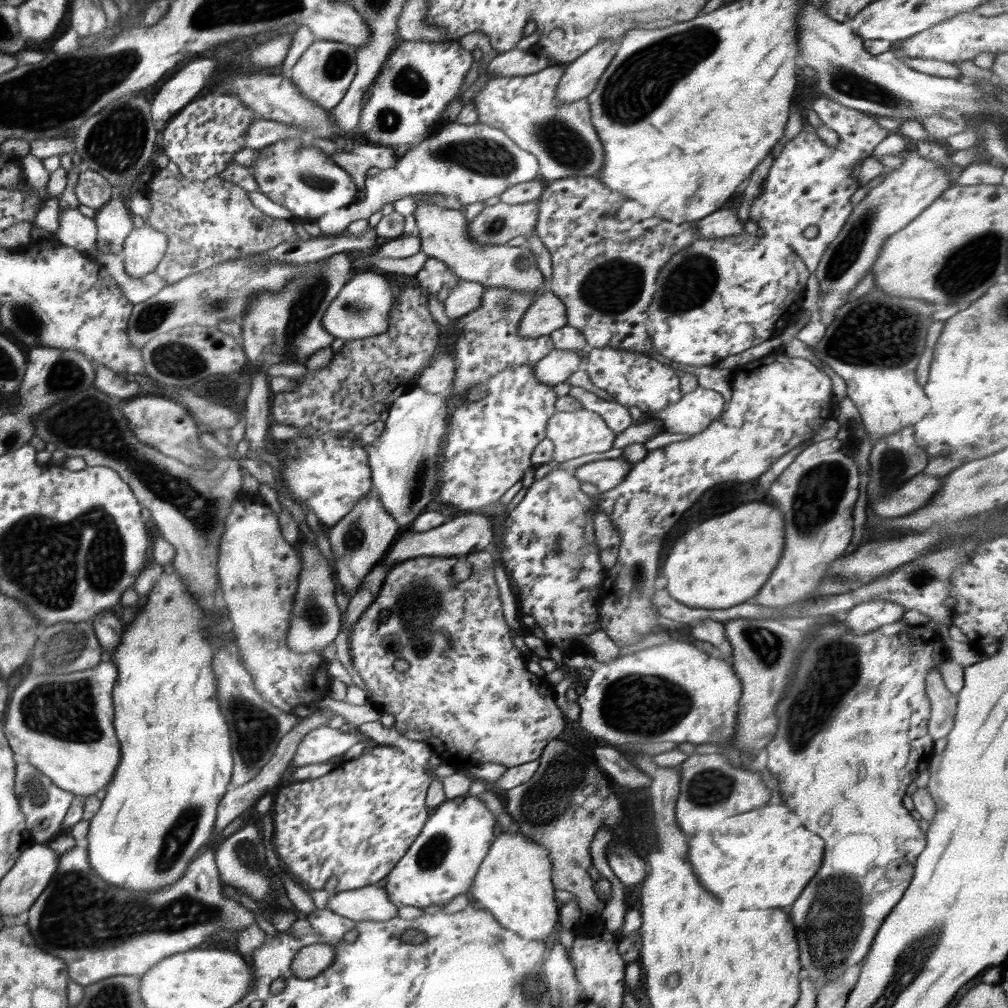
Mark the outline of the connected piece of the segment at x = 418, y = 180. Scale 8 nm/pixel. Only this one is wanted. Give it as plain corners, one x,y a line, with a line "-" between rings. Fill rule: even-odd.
450,122
444,124
428,140
414,146
394,163
393,167
382,169
375,176
365,176
365,198
360,202
352,202
350,205
339,208
336,211
322,213
315,223
320,227
321,236
336,236
345,233
346,228
356,220
368,219
372,213
382,209
384,204
394,203
401,198
411,194
440,193
450,201
460,200
467,206
476,201
485,202
492,196
500,196
508,187
528,182
539,178
540,165
538,159
520,148
509,136
506,136
500,129
488,126
484,123
460,124

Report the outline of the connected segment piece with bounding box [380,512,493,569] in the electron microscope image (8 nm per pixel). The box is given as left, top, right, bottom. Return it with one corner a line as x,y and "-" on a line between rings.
469,513
458,518
448,518
444,524
426,532
412,532
406,530
399,534
390,546
380,564
390,569
393,565
420,556
463,557
468,554
490,549
492,543
492,522
482,514

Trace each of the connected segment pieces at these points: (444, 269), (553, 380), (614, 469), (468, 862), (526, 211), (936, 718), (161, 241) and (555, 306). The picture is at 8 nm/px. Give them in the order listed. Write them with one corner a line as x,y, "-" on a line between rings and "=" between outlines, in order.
428,257
422,269
414,277
418,286
424,286
428,295
438,295
438,292
444,288
452,290
461,281
460,277
454,274
446,263
434,257
=
554,348
534,364
534,377
540,383
556,385
579,370
581,363
582,355
578,353
578,349
572,351
=
622,457
614,460
596,460
576,468
574,475
583,483
596,485
600,494
617,488
624,482
632,466
632,463
=
460,795
446,799
430,811
416,840
386,876
384,888
388,891
388,899
397,908
404,904
446,904
458,894
465,894
496,838
494,828
497,818
478,797
=
539,200
526,204
506,204
502,201
484,209
472,220
466,222
468,238
486,246
503,245
512,238
525,235
530,239
537,224
=
936,669
926,673
926,694
931,704
927,729
930,736
936,741
948,735
954,727
958,700
957,696
946,688
941,673
=
147,222
140,228
134,227
120,252
126,273
132,278
140,278
154,271
164,257
166,247
166,233
=
546,289
526,309
518,323
518,336
547,338
551,332
567,324
566,307
551,290

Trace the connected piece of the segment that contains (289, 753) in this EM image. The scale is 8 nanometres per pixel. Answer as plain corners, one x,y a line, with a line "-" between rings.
320,709
319,711
308,715
306,718
301,718
300,722
298,722
298,724
296,724
296,726
294,726
294,728
292,728
286,736
283,736
280,739
280,742
276,745
276,751
274,751
272,759
270,759
268,764
264,765
264,767
258,771
258,775
256,775
254,779
246,781
246,784
242,784
240,787
228,789
226,793
224,793
222,800
219,802
216,822
212,833
218,834
218,832
224,830
230,822
232,822
235,818
240,817
244,810
258,802
258,800
262,798
262,796
264,796
270,788
272,790
274,786
276,786
278,780
280,780
282,773
290,764
290,761
292,761
294,751
296,751
298,744
300,744
300,739
302,739
304,735
308,734
308,732
316,728
320,728
324,725
328,726
329,719
332,718
332,716
332,711
328,710
328,712
326,712
325,709

